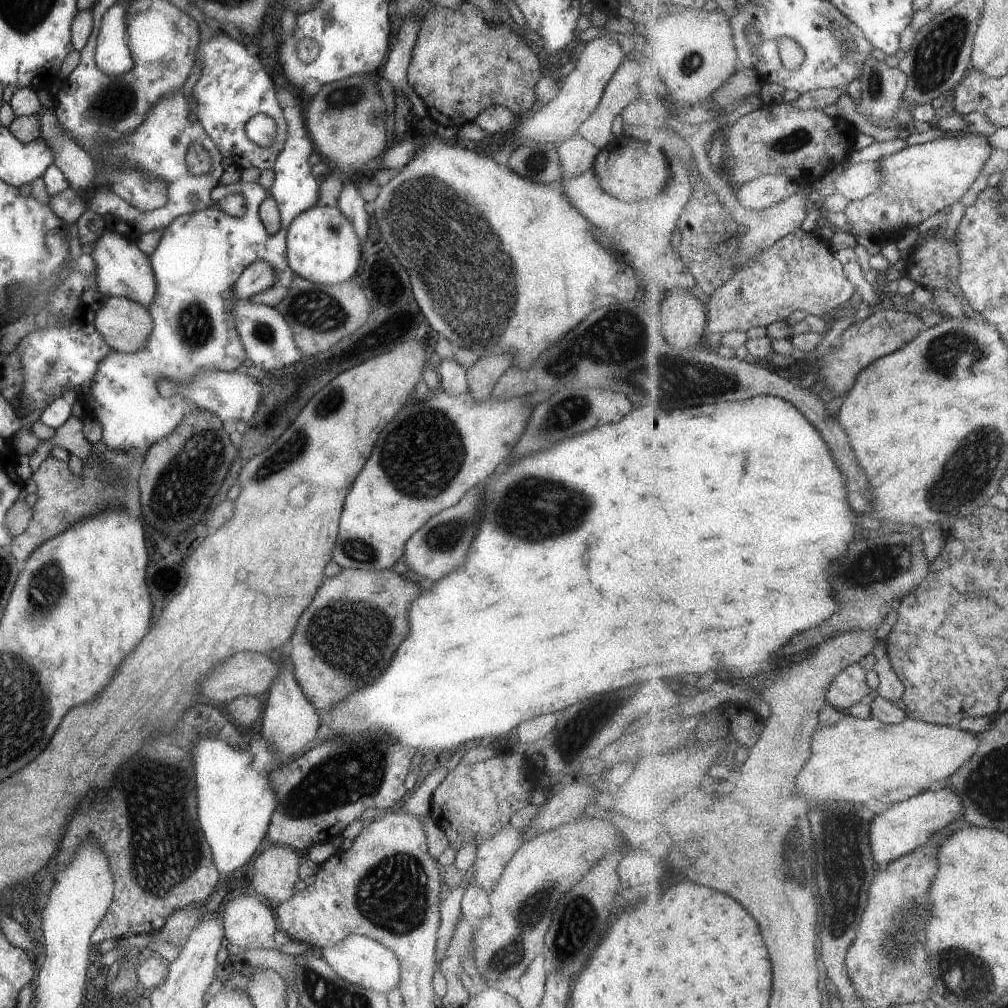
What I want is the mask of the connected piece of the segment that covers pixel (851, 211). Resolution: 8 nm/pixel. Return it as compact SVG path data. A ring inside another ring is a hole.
M964 135L939 138L885 156L879 160L885 178L883 186L860 202L849 202L844 213L855 231L871 234L876 242L885 238L897 242L909 228L917 228L943 208L959 203L982 175L993 152L989 137Z

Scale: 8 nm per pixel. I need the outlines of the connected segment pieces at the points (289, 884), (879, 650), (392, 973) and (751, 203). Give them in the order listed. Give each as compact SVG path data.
M263 843L253 859L250 885L271 908L287 902L300 886L298 866L303 856L287 845Z
M878 642L872 652L877 659L875 670L881 676L878 694L887 700L897 702L904 698L904 684L896 675L886 650L887 647L885 648L881 642Z
M349 935L327 949L321 950L321 958L339 978L352 985L371 989L387 995L399 984L399 959L395 953L380 942L361 935Z
M763 175L740 187L738 200L750 211L772 207L789 198L799 186L783 175Z

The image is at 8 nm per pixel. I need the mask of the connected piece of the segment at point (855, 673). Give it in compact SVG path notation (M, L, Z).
M853 663L840 672L827 691L829 704L846 713L853 704L868 702L872 690L865 680L865 674L867 671L859 663Z

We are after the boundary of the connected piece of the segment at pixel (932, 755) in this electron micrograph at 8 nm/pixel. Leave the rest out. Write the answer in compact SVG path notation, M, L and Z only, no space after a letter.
M849 715L834 727L819 727L812 738L812 757L798 776L798 792L808 800L809 808L825 803L848 802L867 805L869 800L893 804L909 800L940 785L961 771L976 755L980 747L977 733L958 726L936 725L906 718L901 724L886 725L877 717L863 720Z

